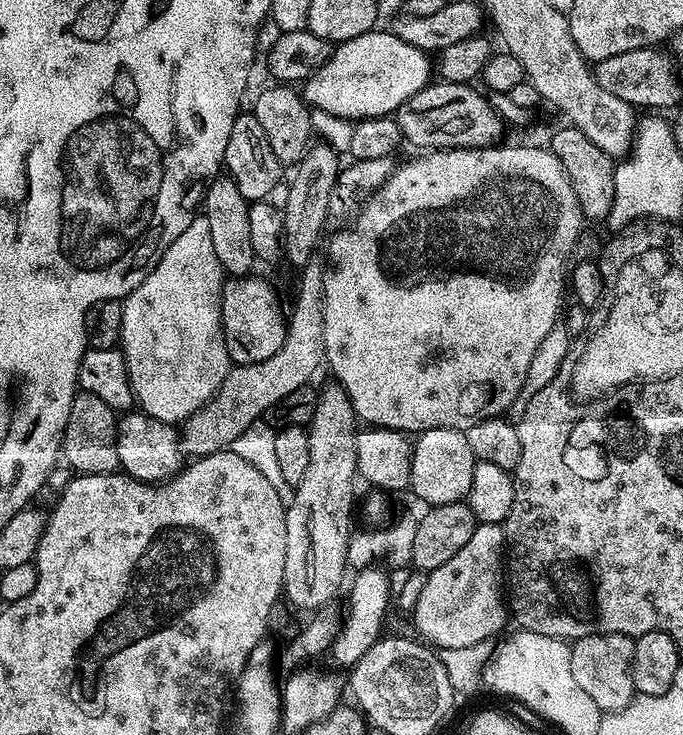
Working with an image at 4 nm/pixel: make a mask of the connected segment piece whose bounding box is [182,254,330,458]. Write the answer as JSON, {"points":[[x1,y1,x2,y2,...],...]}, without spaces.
{"points":[[317,254,306,262,306,266,299,269,300,285,296,288,296,309,290,312,287,321,288,333,278,350,270,358,266,358,257,364,241,364,233,367,226,379,222,382,220,389,212,395,208,403,202,405,194,415,188,417,182,424,182,447,189,457,199,458,209,456,215,452,231,449,232,443,251,424,257,423,268,411,278,398,286,398,286,394,293,390,311,385,312,375,325,363,325,278,330,265,323,255]]}

